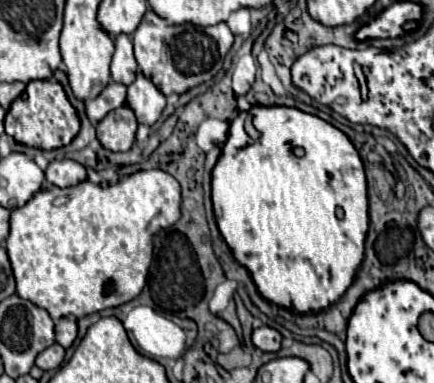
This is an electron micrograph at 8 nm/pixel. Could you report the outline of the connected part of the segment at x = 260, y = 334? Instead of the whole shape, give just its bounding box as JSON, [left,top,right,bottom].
[252,327,282,353]

